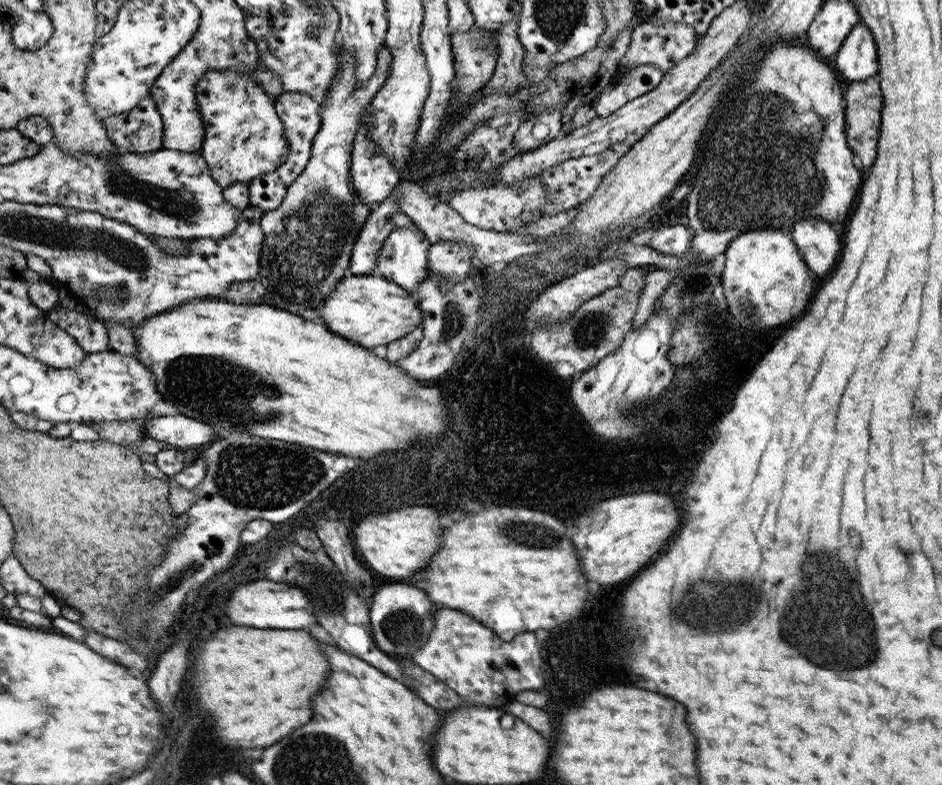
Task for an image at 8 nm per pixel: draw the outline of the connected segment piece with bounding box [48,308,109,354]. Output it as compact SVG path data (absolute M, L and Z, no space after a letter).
M59 308L50 310L48 315L52 322L72 335L88 353L104 352L109 348L108 328L94 316Z

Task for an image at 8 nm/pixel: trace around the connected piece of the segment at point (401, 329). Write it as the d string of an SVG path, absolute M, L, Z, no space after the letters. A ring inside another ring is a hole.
M350 275L339 281L336 294L324 302L320 316L330 330L336 330L342 338L348 338L356 344L372 350L375 346L386 346L415 328L424 320L422 309L414 302L412 294L380 275ZM340 286L340 290L338 290Z

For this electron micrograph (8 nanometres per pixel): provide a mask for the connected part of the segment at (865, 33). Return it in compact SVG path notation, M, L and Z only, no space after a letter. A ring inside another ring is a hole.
M860 21L838 49L834 62L837 73L850 83L868 80L879 71L877 54L870 29Z

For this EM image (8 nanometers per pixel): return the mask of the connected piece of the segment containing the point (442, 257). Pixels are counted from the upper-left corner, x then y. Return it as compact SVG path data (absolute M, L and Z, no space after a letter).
M441 242L439 247L433 247L429 252L428 266L430 273L442 275L453 283L461 283L470 273L479 270L474 262L474 253L462 242Z

